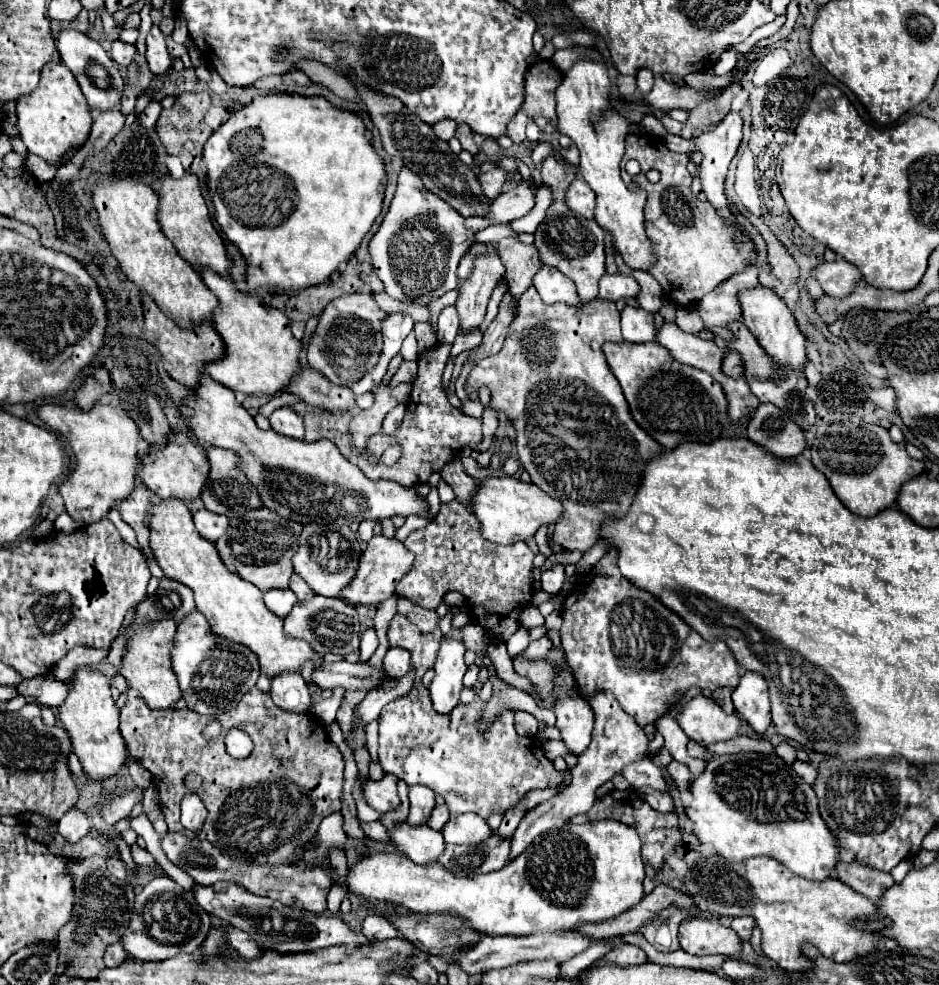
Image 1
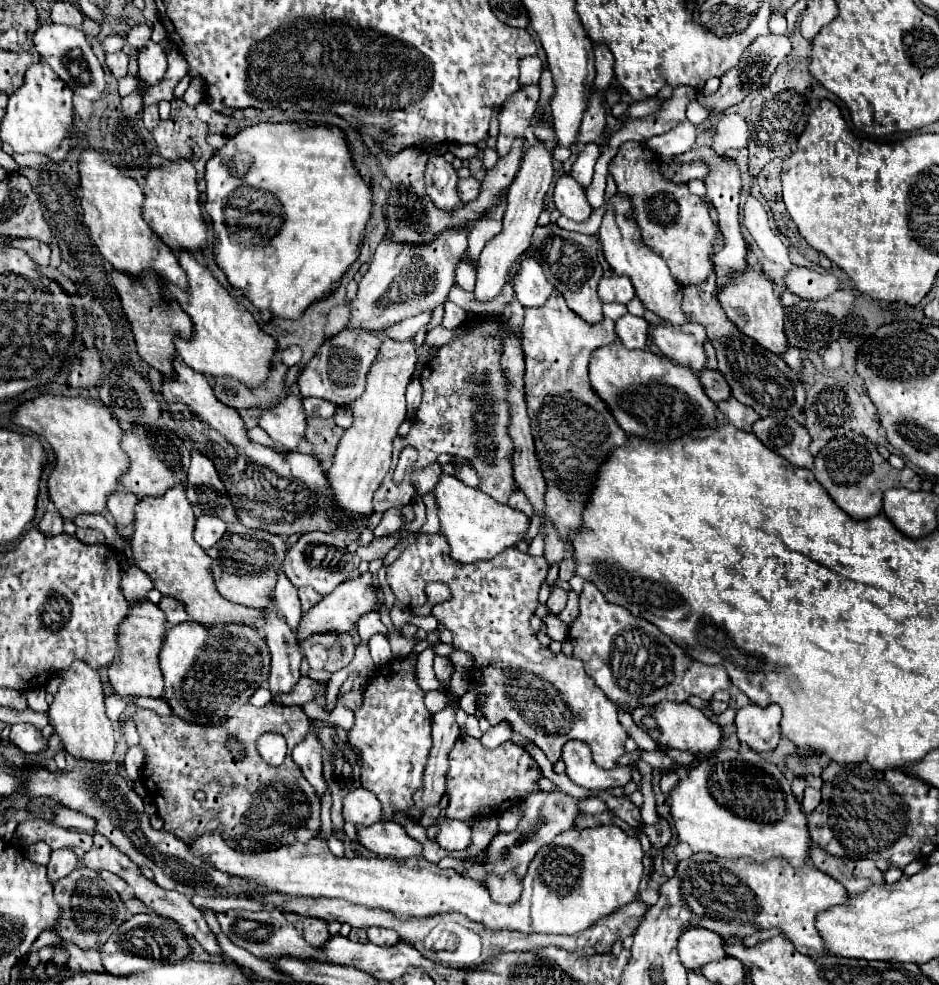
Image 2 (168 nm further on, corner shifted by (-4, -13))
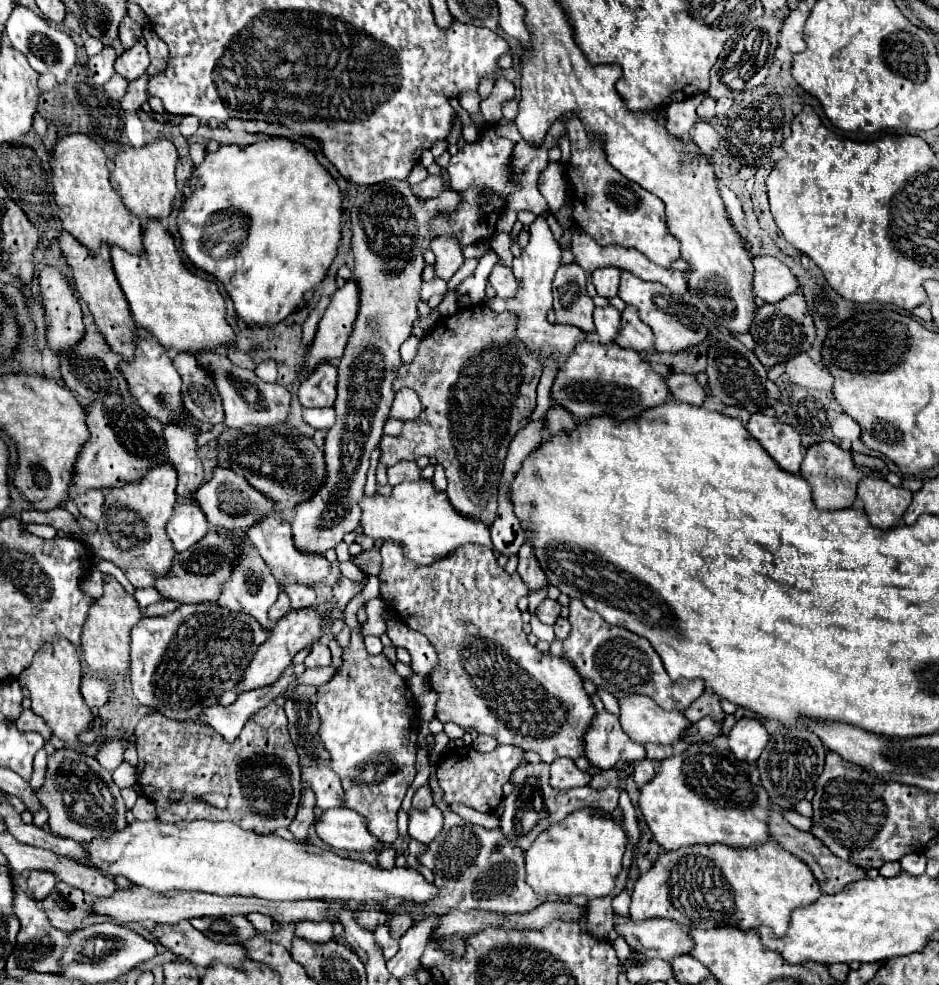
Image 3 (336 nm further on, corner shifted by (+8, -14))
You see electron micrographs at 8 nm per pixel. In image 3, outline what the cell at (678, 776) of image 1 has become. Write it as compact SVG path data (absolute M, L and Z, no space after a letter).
M639 760L637 764L633 764L633 780L635 780L635 784L641 788L649 778L653 778L653 772L655 772L655 768L653 768L653 762L651 760Z

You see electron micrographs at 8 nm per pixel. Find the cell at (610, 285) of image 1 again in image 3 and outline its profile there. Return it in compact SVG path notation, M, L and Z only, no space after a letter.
M599 268L597 272L593 272L591 280L593 280L595 288L597 288L597 294L605 296L605 298L617 296L619 276L621 276L619 268Z

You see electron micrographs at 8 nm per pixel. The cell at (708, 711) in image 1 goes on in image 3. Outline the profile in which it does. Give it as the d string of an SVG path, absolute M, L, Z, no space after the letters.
M629 696L617 704L621 726L639 744L671 744L689 728L683 712L665 712L645 696Z

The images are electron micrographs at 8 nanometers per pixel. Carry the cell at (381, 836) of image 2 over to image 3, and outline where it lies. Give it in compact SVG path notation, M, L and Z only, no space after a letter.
M349 808L325 810L315 818L315 832L325 844L337 850L371 852L381 846L377 838L369 834L365 818Z

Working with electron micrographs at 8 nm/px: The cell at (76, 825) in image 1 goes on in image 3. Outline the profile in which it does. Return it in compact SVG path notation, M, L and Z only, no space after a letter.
M29 872L27 876L27 890L33 894L35 900L43 900L55 886L57 878L51 872Z

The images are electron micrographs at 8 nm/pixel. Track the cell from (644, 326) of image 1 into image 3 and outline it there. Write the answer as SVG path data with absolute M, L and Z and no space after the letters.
M613 306L595 308L595 312L593 312L593 322L595 322L595 326L597 326L599 342L601 342L601 344L611 342L611 340L615 338L615 334L619 332L619 324L621 324L619 310L615 310Z

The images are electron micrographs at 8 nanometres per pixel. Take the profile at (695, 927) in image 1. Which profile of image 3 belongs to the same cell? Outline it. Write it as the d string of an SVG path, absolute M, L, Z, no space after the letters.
M613 916L613 926L619 936L625 938L631 950L641 952L651 958L671 960L683 954L689 954L693 940L685 928L679 928L677 922L665 918L633 922L629 916Z

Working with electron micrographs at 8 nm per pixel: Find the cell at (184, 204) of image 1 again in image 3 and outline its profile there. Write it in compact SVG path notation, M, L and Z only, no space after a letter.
M155 140L143 148L127 148L113 158L111 186L119 192L125 206L139 218L167 218L177 192L175 184L177 150L169 140Z

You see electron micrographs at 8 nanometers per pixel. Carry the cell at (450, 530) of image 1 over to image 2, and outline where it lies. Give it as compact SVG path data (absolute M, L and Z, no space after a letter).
M433 533L421 535L417 543L409 545L401 553L401 557L393 565L389 565L387 583L395 597L407 609L423 607L427 603L427 583L445 583L449 587L451 599L437 603L431 615L453 631L453 645L457 649L469 651L475 657L477 671L469 675L469 681L473 685L479 683L479 693L487 695L483 715L489 719L491 725L497 725L499 721L507 719L513 725L513 731L533 741L547 755L547 759L549 751L553 751L553 739L581 739L591 747L593 761L597 763L597 767L613 769L619 757L625 755L625 741L629 737L625 727L619 723L617 705L613 705L609 697L597 689L593 679L587 677L579 659L565 657L563 653L553 655L549 647L543 647L537 641L529 627L529 619L533 617L539 605L537 593L543 579L547 577L547 569L549 563L545 563L543 557L533 557L529 553L521 553L519 549L509 549L489 561L475 561L467 565L457 563L455 559L449 559L449 543L445 543L445 537L441 533Z

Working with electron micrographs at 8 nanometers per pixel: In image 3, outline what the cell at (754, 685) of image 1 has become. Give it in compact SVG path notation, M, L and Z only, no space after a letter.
M751 716L737 720L733 730L729 732L731 752L737 756L737 760L745 760L749 764L753 764L761 756L767 742L769 742L767 730Z

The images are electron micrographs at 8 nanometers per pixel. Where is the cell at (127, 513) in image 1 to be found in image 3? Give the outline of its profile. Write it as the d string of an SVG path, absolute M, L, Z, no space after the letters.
M87 490L75 498L75 506L79 508L81 516L97 522L103 516L103 500L105 496L101 490Z

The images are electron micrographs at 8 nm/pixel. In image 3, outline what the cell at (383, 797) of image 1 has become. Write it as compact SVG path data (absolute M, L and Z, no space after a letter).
M305 764L301 782L313 790L317 808L329 810L345 806L339 776L327 764Z

